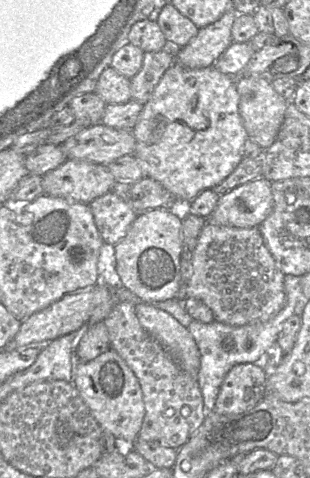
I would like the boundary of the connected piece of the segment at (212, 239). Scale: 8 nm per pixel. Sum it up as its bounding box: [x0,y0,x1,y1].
[186,225,285,326]

